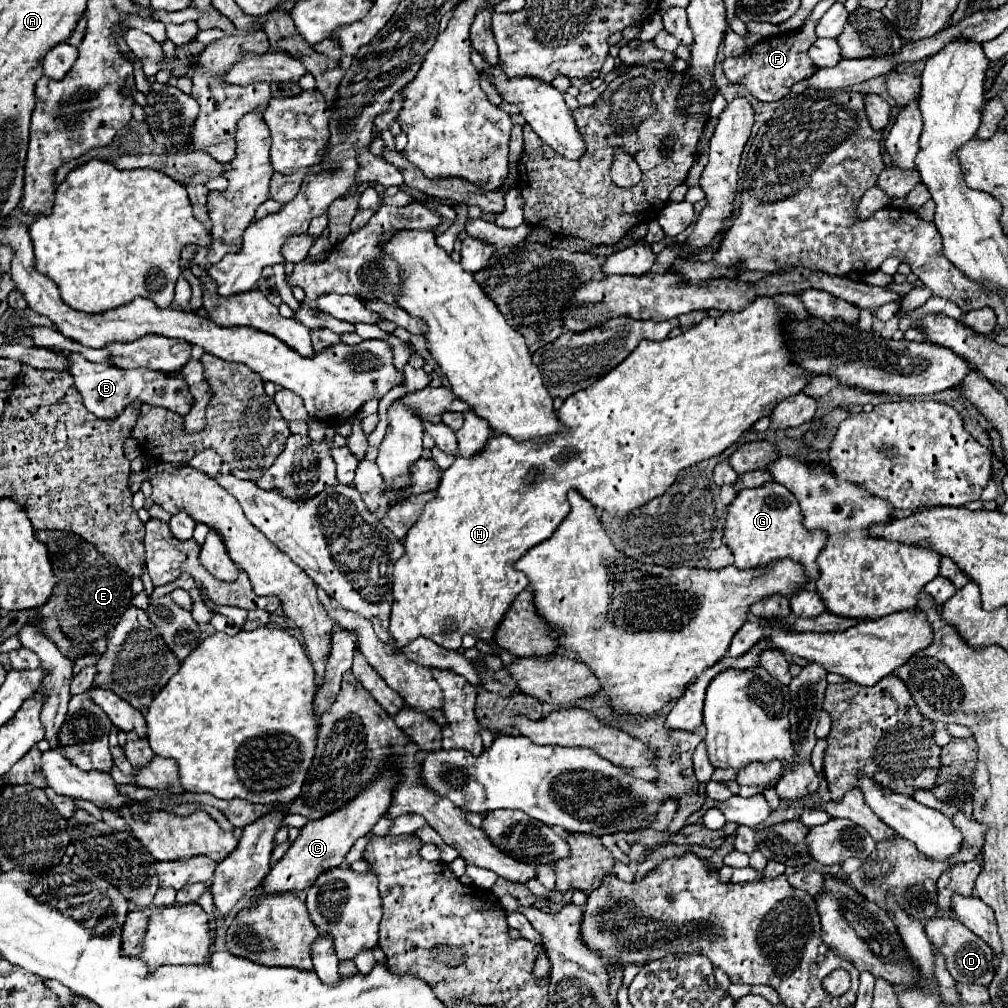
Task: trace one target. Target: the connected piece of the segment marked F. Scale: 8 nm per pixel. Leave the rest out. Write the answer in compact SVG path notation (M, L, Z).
M817 21L807 23L796 31L779 35L779 37L771 37L771 39L763 39L757 45L749 47L739 57L727 57L722 62L725 77L729 79L729 83L747 87L747 91L759 101L779 101L779 99L783 99L795 83L811 77L817 69L817 65L807 57L809 47L817 41L815 27L817 27Z

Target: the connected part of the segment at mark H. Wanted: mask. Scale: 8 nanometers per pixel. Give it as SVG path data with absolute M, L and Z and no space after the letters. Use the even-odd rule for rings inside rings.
M757 299L755 303L747 305L747 309L743 309L743 311L727 311L721 317L707 317L701 323L697 323L695 327L691 327L689 331L681 333L679 337L673 337L673 339L667 337L663 341L641 341L639 347L621 365L617 365L611 373L605 375L605 379L599 379L587 391L579 391L579 393L571 395L569 399L565 399L563 407L557 411L559 421L567 425L565 433L543 439L541 443L531 443L531 441L519 443L507 435L495 435L493 433L489 439L489 445L481 451L481 455L475 455L471 459L461 459L461 457L455 459L455 463L443 471L441 485L437 489L437 497L425 505L423 515L407 533L407 537L403 541L405 543L405 555L395 563L395 575L393 575L395 577L393 579L393 599L395 601L393 601L393 609L391 609L389 635L395 641L397 649L407 647L417 637L429 637L439 647L457 651L461 647L461 637L465 633L473 633L477 639L491 643L495 637L495 631L497 631L497 623L501 623L501 619L505 617L509 603L513 603L513 599L529 585L529 579L513 567L515 561L519 557L523 557L531 547L535 547L541 541L545 541L547 537L551 537L553 531L559 527L559 523L567 517L567 513L569 513L567 491L569 489L577 489L577 491L585 493L587 501L591 501L599 509L605 509L611 515L619 515L619 517L627 515L635 507L641 507L647 501L663 495L667 491L667 487L673 485L673 481L681 469L691 467L703 459L721 455L727 447L731 447L741 437L743 431L751 429L761 417L771 415L771 411L777 407L779 401L801 393L803 387L813 377L813 373L805 371L803 367L799 367L795 363L795 359L791 359L793 353L787 349L785 335L781 335L781 319L785 319L785 315L789 315L789 313L785 309L781 309L773 299ZM529 471L541 471L541 473L537 473L537 481L533 485L525 485L525 477Z

